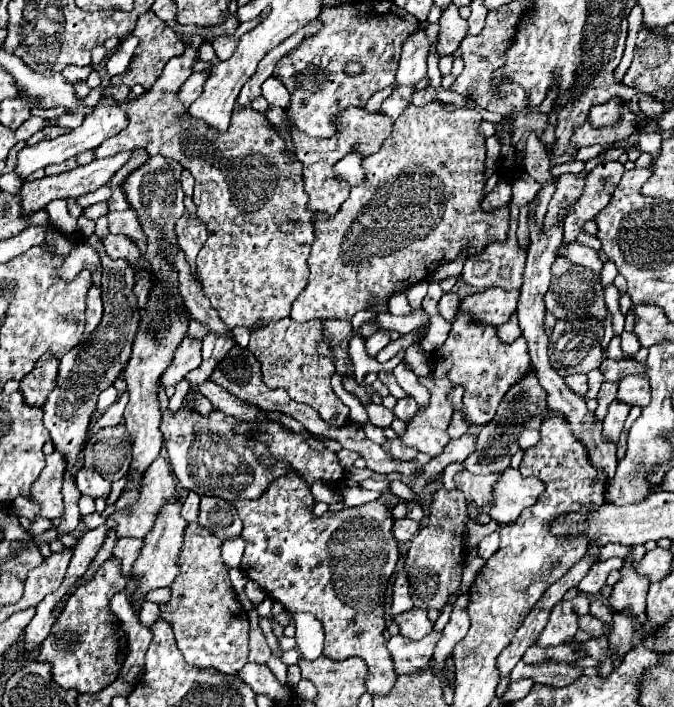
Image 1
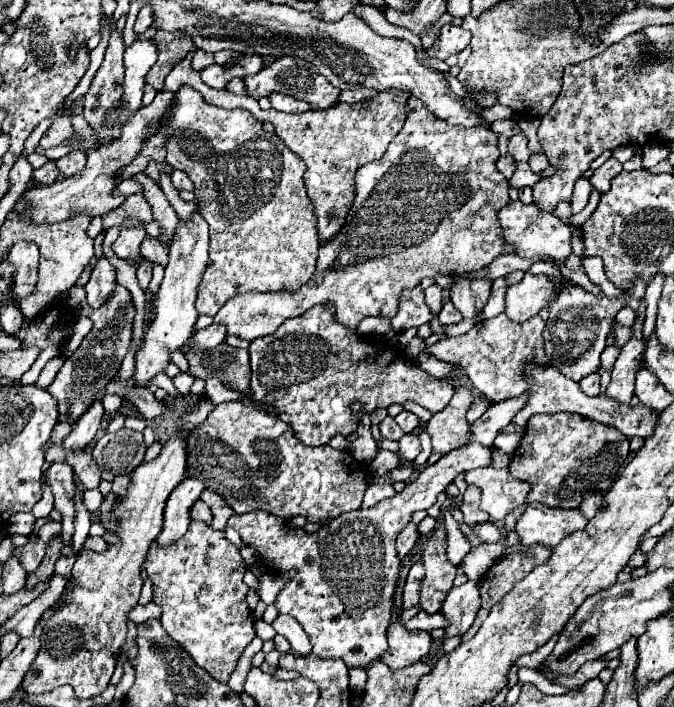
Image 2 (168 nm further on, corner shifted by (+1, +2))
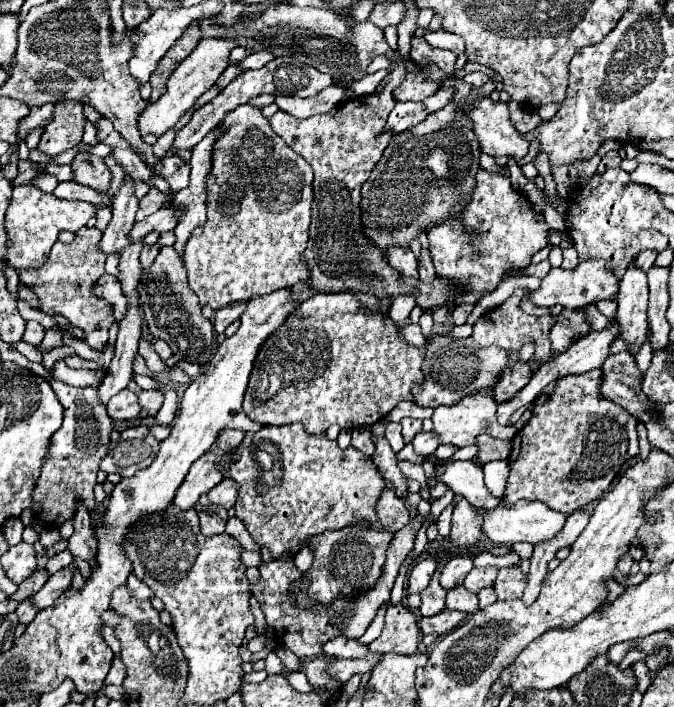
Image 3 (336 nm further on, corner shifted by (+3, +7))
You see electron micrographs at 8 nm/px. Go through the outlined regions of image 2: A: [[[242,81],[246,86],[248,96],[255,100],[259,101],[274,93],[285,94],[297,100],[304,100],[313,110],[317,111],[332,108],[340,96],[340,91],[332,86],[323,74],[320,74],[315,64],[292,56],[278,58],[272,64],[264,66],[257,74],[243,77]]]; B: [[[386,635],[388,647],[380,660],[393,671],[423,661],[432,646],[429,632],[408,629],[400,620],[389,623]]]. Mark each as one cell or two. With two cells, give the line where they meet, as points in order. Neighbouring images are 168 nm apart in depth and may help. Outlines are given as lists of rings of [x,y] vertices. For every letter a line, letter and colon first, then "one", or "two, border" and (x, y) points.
A: one
B: one

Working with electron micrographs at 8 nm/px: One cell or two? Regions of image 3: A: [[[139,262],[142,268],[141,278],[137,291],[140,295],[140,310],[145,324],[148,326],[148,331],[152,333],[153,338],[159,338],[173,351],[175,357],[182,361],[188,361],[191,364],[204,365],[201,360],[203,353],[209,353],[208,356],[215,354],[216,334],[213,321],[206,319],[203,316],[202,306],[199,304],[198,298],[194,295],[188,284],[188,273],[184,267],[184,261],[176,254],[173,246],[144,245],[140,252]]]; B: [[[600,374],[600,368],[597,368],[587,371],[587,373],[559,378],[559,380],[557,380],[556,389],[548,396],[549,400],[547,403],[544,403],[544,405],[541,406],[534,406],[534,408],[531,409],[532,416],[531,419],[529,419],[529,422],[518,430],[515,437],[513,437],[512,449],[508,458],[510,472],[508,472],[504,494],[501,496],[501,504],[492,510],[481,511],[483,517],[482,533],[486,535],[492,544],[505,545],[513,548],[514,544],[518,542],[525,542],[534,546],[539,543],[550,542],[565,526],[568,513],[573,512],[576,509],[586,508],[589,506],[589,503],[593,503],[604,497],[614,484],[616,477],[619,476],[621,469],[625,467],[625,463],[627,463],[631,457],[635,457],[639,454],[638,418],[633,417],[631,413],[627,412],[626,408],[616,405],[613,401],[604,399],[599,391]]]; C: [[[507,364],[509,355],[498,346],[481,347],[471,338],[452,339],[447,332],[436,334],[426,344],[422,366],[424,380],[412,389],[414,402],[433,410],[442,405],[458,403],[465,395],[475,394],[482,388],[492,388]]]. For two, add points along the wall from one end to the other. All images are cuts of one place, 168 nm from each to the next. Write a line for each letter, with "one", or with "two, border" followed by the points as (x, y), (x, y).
A: two, border (160, 246), (154, 261), (142, 270)
B: two, border (502, 499), (505, 503), (512, 503), (520, 499), (543, 500), (554, 509), (567, 513)
C: one

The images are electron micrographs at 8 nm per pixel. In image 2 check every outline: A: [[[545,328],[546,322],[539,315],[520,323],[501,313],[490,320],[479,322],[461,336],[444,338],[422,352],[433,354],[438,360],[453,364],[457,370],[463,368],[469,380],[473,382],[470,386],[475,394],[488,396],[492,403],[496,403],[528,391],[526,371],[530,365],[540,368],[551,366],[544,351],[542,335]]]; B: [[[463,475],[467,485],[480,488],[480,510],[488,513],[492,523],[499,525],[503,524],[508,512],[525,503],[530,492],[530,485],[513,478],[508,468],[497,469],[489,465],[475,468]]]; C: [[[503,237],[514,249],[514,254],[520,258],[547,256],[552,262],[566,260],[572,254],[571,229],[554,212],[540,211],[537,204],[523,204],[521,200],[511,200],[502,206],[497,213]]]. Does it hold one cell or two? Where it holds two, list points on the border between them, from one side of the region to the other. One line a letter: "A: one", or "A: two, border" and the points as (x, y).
A: one
B: one
C: one

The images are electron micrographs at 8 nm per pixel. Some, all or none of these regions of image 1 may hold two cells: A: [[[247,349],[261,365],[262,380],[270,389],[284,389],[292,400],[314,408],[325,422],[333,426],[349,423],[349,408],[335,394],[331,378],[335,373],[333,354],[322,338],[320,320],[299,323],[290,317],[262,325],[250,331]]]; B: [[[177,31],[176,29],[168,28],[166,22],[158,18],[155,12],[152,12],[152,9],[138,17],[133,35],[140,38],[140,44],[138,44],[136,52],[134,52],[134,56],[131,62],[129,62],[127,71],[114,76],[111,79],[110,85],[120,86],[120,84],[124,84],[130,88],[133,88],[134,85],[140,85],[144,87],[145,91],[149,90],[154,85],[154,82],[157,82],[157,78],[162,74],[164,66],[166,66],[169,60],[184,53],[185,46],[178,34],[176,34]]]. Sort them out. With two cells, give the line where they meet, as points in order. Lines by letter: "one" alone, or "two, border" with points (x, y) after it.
A: one
B: one

